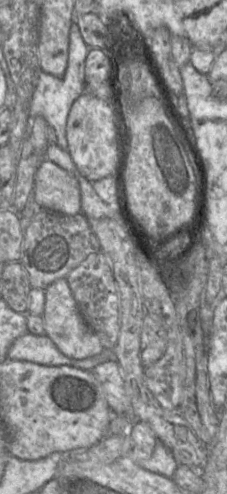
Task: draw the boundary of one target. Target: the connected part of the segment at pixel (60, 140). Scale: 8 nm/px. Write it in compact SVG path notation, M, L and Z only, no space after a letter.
M72 23L69 32L68 62L64 75L62 77L55 77L42 71L31 100L30 117L42 116L47 124L56 131L56 144L66 151L68 151L66 137L67 118L72 104L85 91L85 61L89 49L81 36L78 25Z

